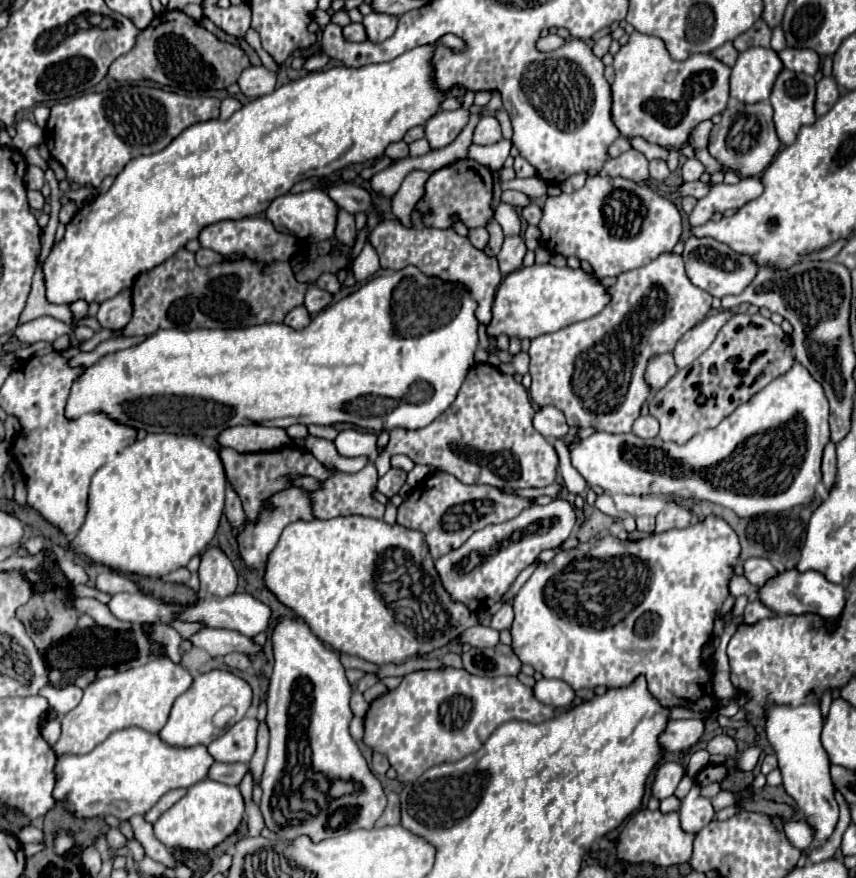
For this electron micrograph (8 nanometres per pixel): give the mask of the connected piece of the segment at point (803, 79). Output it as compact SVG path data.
M786 68L780 72L770 94L770 102L774 108L776 134L784 146L796 142L796 134L802 126L816 122L814 100L816 82L812 76L796 74Z

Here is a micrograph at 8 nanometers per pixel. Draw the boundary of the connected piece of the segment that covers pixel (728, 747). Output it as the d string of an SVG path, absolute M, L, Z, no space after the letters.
M714 736L710 742L708 742L708 748L706 748L710 754L722 754L726 758L734 758L736 756L736 742L730 738L730 736Z

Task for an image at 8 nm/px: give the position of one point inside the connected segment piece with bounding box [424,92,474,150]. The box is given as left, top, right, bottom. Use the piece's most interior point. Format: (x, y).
(443, 128)

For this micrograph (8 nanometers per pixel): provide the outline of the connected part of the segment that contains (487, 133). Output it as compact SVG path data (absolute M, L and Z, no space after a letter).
M484 114L480 118L480 122L476 124L476 128L474 128L472 142L486 146L486 144L494 144L498 140L502 140L502 132L500 132L498 120L492 114Z

